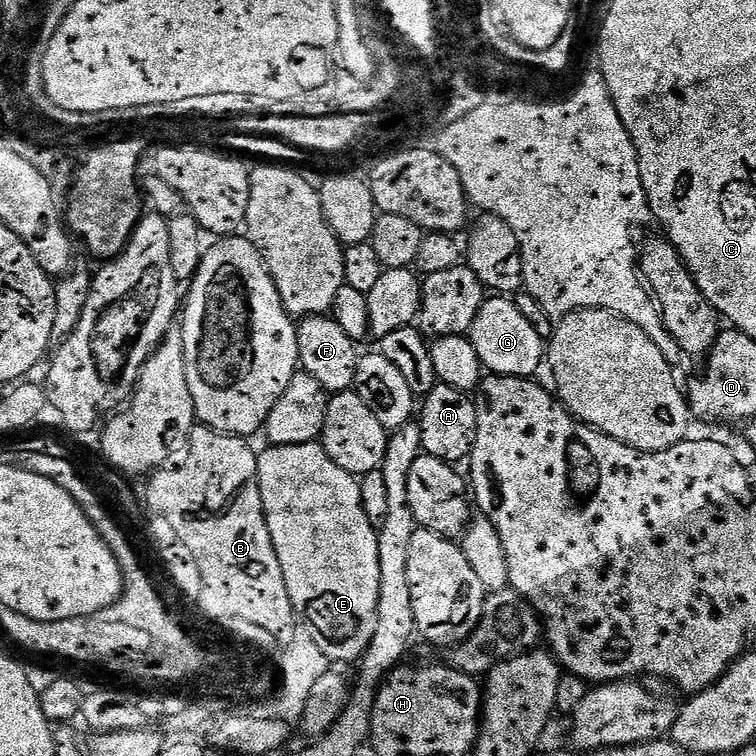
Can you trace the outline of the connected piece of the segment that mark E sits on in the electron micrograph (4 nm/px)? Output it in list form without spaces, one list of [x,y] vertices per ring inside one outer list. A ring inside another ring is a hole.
[[[323,443],[278,444],[265,449],[256,457],[256,477],[266,526],[282,566],[290,602],[308,621],[329,660],[337,665],[359,661],[374,638],[380,593],[378,528],[370,522],[364,509],[361,481],[351,472],[342,470],[342,466],[326,454]]]

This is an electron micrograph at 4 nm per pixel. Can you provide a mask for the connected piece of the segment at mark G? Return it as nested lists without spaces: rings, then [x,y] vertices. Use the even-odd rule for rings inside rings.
[[[496,294],[491,298],[485,299],[481,308],[478,310],[477,316],[474,318],[472,329],[470,331],[470,339],[474,350],[478,354],[481,365],[489,373],[497,376],[519,376],[521,378],[535,377],[535,372],[542,368],[546,360],[546,340],[540,337],[537,330],[532,326],[531,322],[511,304],[511,299],[505,298],[503,295]]]

